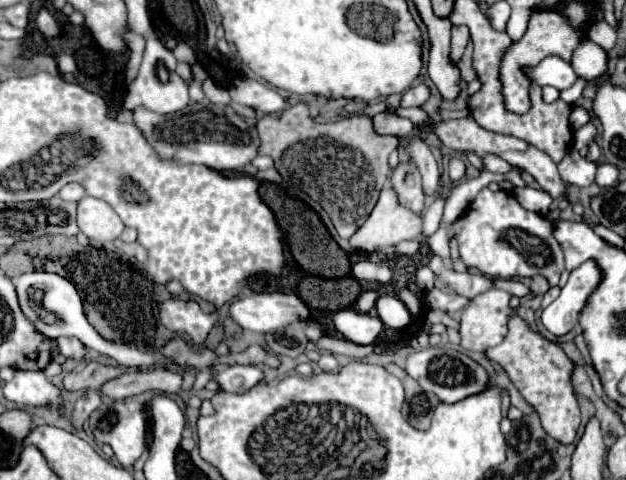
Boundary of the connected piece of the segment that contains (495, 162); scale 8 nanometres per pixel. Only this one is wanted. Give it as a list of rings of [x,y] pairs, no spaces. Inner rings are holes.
[[[485,156],[483,162],[485,162],[487,172],[495,172],[495,174],[507,174],[507,172],[511,172],[511,170],[521,170],[521,168],[517,168],[517,166],[513,166],[513,164],[507,164],[507,162],[505,162],[503,158],[499,158],[499,156]]]

